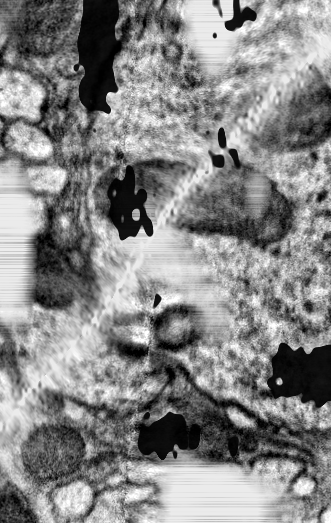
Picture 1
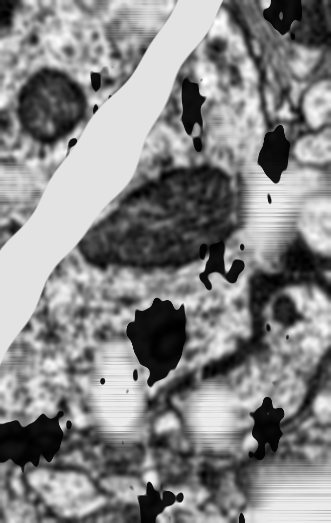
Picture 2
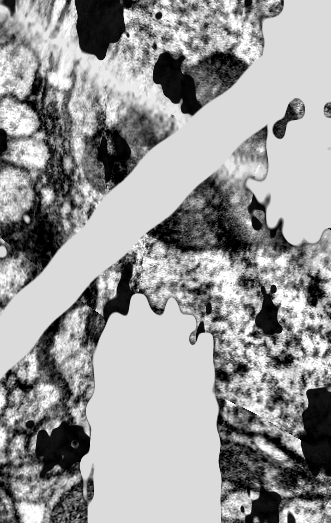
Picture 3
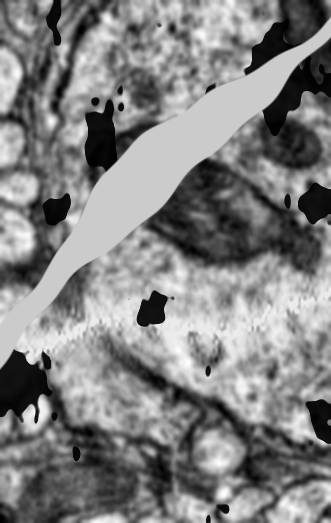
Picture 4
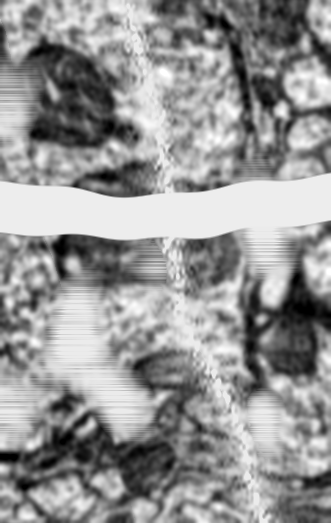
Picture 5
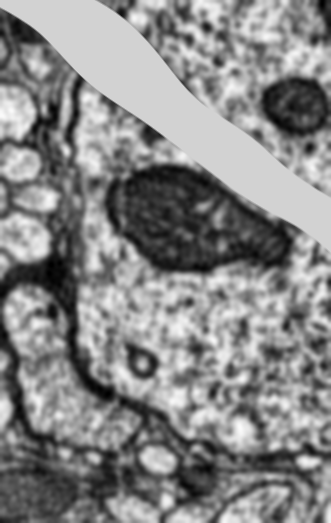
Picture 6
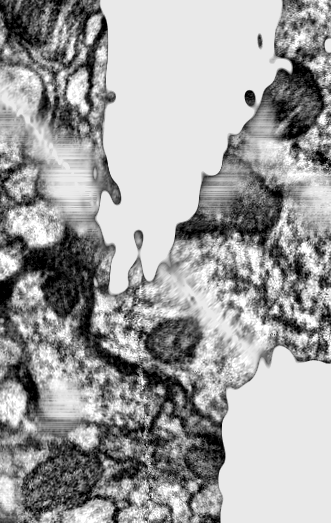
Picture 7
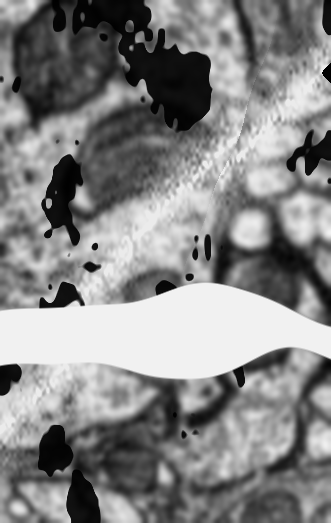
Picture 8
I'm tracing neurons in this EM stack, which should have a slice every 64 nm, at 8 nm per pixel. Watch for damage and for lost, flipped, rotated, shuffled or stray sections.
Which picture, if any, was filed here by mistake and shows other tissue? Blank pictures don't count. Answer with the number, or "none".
none

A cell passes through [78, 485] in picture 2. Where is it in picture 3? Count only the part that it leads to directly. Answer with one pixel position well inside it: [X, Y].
[308, 521]

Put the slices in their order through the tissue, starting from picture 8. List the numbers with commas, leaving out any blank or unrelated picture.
8, 5, 1, 7, 3, 2, 6, 4

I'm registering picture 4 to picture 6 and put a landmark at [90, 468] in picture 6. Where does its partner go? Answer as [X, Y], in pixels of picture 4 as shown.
[148, 460]

